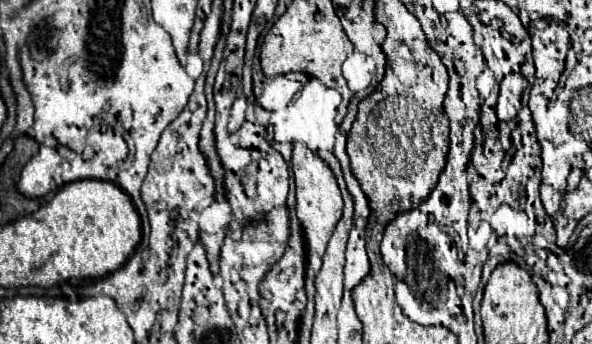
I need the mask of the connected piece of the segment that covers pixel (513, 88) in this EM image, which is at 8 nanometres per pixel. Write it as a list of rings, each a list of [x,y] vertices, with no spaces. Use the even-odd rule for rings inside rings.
[[[510,73],[500,83],[500,95],[496,105],[496,115],[500,121],[512,121],[520,111],[520,97],[526,87],[526,79],[520,73]]]

